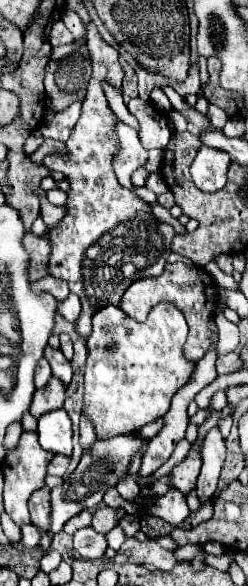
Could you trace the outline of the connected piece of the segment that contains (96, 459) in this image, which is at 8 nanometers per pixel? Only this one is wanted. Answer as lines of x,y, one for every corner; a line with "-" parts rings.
120,435
108,441
96,441
90,451
86,451
82,461
78,463
76,471
58,487
52,489
52,513
50,513
50,533
62,531
64,523
78,515
82,509
94,509
102,501
102,495
108,487
114,487
122,475
126,475
126,469
130,465
130,457
140,449
142,439
134,435

